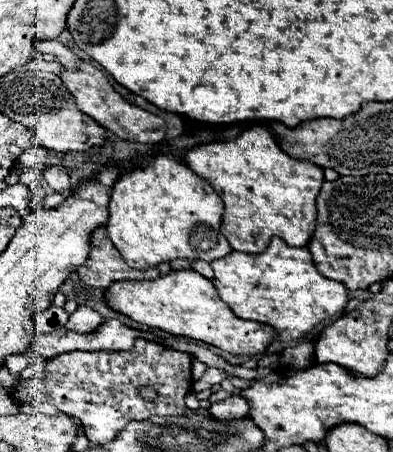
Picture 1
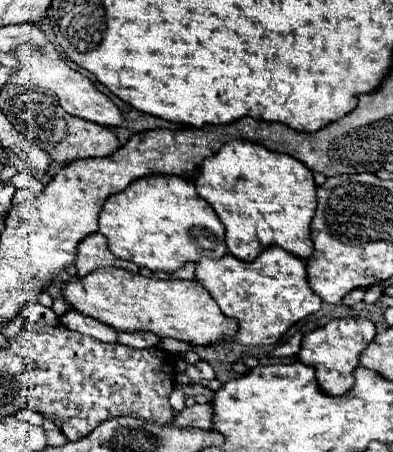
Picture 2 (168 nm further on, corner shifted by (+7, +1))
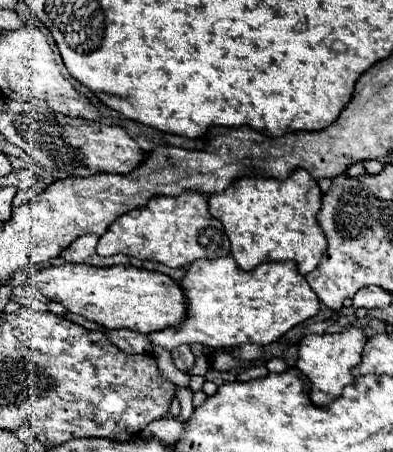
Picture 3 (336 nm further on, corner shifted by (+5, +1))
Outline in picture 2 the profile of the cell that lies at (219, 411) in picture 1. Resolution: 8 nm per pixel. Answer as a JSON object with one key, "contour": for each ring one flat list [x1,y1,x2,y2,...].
{"contour":[[193,404,189,408,185,408,183,412,179,412,173,418,175,426,191,426,191,428,203,428,209,430,213,428,213,404]]}

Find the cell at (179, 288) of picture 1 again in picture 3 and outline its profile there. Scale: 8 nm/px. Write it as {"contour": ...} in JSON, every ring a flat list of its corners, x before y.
{"contour":[[63,264,33,270,27,284,41,290,53,302,63,304,71,314,79,314,109,330,129,328,141,334,151,334,167,326,175,326,185,318,185,294,175,280,165,274,143,268,111,266,93,268,83,264]]}

